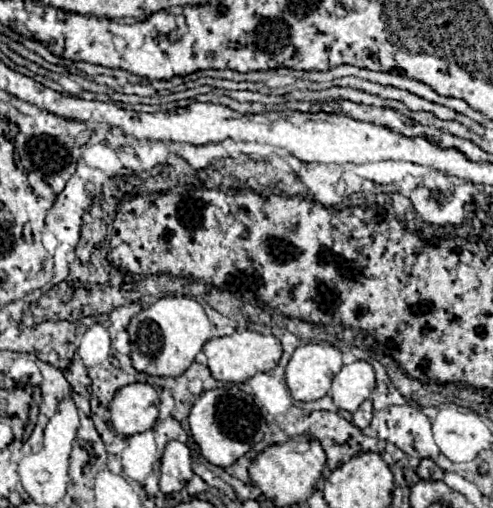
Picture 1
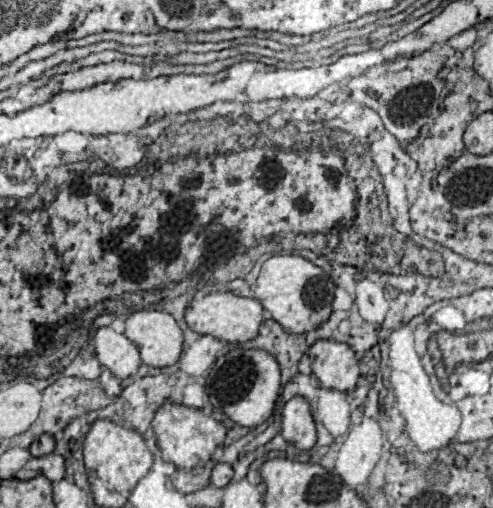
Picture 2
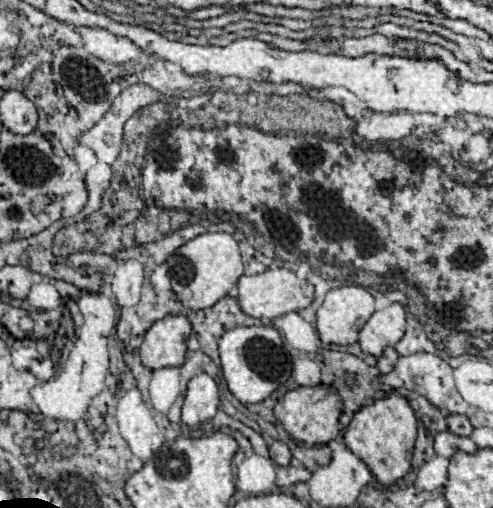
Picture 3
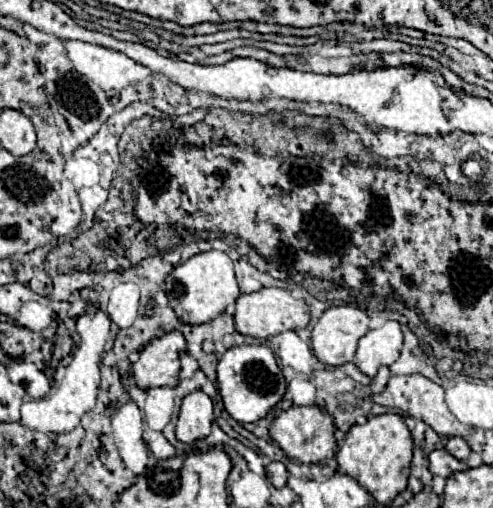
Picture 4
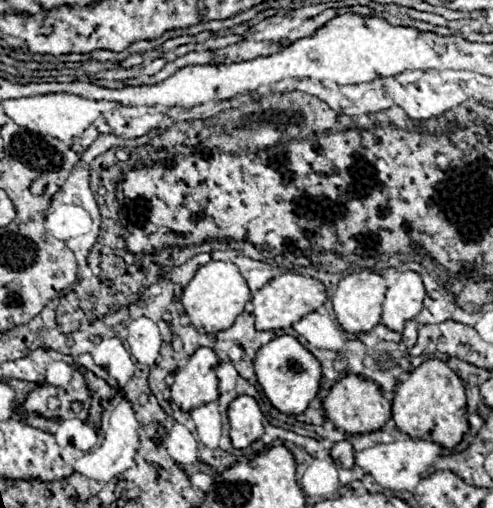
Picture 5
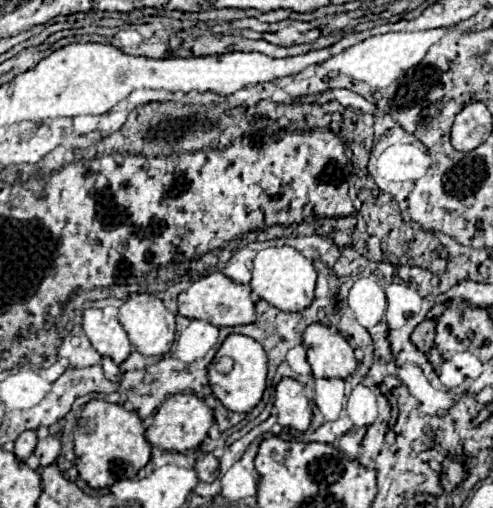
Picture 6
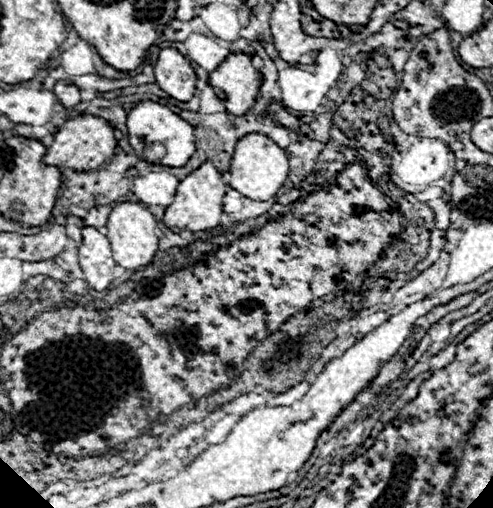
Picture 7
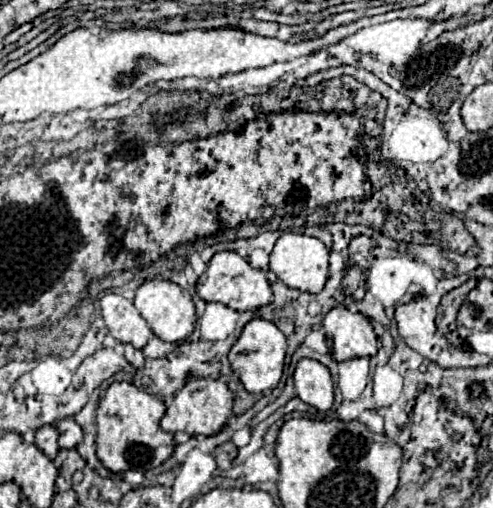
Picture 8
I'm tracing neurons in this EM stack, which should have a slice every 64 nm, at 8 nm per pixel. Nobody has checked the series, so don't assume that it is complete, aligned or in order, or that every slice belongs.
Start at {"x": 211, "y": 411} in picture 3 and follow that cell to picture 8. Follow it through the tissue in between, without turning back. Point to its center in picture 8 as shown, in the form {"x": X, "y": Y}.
{"x": 313, "y": 384}

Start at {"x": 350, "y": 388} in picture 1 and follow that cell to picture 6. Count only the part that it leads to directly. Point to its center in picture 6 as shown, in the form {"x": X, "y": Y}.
{"x": 104, "y": 334}

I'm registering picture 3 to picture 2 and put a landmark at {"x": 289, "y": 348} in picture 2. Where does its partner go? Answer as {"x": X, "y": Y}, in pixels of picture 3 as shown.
{"x": 209, "y": 327}

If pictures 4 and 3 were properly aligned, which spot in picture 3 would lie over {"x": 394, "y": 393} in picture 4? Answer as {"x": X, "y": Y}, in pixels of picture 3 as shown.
{"x": 400, "y": 372}

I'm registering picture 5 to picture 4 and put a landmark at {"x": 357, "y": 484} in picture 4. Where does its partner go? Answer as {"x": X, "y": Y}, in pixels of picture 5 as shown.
{"x": 421, "y": 441}

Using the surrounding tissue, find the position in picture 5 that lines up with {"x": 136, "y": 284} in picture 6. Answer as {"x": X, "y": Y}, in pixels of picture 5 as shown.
{"x": 359, "y": 257}

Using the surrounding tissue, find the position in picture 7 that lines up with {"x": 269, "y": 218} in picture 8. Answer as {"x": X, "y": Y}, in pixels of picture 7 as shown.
{"x": 270, "y": 221}

